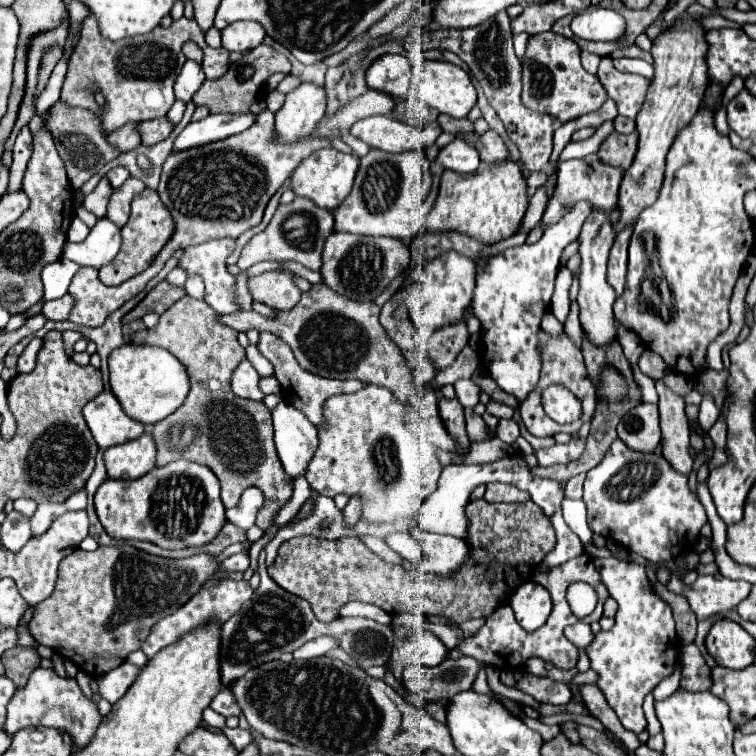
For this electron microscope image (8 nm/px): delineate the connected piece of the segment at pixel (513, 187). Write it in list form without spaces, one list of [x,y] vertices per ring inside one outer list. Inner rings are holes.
[[[516,162],[486,164],[472,174],[456,174],[446,170],[442,174],[440,192],[434,208],[426,216],[426,232],[460,232],[484,244],[496,244],[518,234],[524,212],[528,208],[528,186]]]

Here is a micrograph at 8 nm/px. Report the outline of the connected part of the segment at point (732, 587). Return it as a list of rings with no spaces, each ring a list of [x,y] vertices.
[[[700,574],[692,584],[684,584],[680,578],[672,578],[668,584],[668,590],[688,600],[698,620],[736,608],[750,594],[750,588],[752,586],[744,580],[730,580],[720,574]]]

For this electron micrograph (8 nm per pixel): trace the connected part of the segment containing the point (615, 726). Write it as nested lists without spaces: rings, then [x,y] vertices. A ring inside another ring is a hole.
[[[594,684],[580,686],[580,692],[582,692],[582,700],[584,700],[584,704],[588,706],[590,714],[592,714],[594,718],[598,718],[628,750],[636,750],[636,748],[640,746],[638,736],[636,736],[634,732],[628,732],[628,730],[620,724],[618,716],[612,712],[612,708],[608,708],[608,704],[606,704],[606,700],[604,700],[604,694],[602,694]]]

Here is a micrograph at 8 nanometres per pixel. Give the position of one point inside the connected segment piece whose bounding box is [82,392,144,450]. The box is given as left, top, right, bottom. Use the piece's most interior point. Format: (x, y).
(109, 425)

